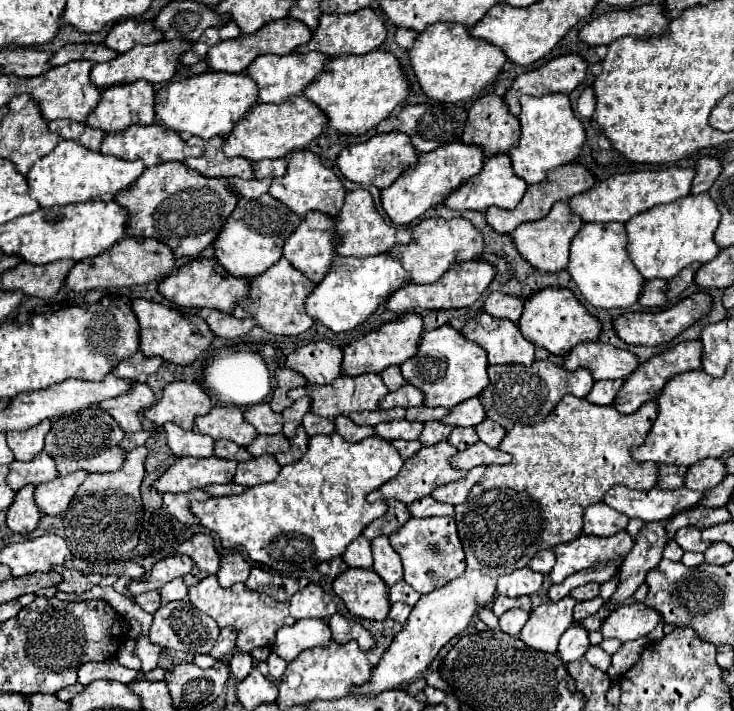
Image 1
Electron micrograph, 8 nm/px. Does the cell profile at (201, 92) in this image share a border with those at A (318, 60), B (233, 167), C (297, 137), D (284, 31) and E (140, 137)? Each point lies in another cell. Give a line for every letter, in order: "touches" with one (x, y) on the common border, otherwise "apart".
A: touches (255, 83)
B: touches (203, 137)
C: touches (242, 119)
D: touches (226, 71)
E: touches (170, 129)

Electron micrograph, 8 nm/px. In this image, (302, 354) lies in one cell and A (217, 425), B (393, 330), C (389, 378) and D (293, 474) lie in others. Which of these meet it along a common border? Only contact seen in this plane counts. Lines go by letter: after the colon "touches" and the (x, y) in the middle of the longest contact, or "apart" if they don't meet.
A: apart
B: touches (342, 361)
C: apart
D: apart

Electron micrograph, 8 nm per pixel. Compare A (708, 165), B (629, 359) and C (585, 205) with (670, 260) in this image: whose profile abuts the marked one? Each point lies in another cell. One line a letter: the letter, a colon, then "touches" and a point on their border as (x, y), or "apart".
A: touches (698, 193)
B: apart
C: touches (656, 205)

